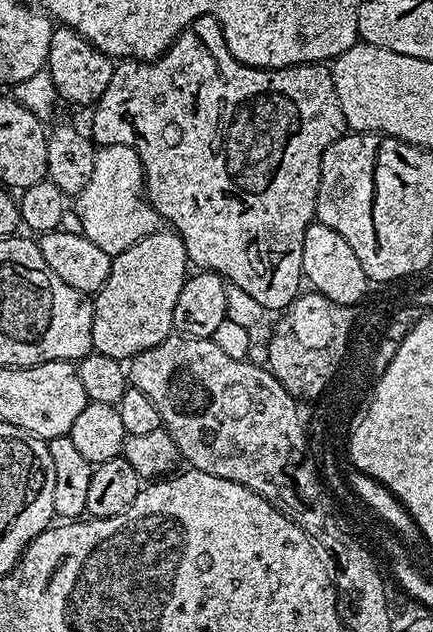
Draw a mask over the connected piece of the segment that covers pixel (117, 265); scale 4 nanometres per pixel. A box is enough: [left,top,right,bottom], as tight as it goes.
[91,231,189,363]

